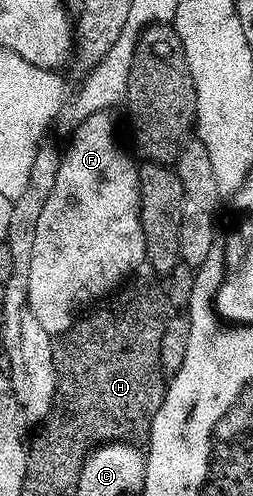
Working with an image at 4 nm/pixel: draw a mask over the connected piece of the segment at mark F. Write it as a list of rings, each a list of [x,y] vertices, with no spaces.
[[[98,111],[75,126],[78,128],[75,129],[70,144],[62,151],[56,185],[52,185],[52,193],[48,193],[48,201],[44,201],[40,221],[36,221],[36,241],[32,244],[32,273],[28,273],[26,305],[32,317],[40,321],[44,333],[51,337],[63,335],[74,324],[79,312],[109,296],[129,271],[146,263],[142,222],[138,220],[138,206],[142,196],[138,191],[139,164],[133,163],[118,148],[114,123],[108,116],[106,111]]]

